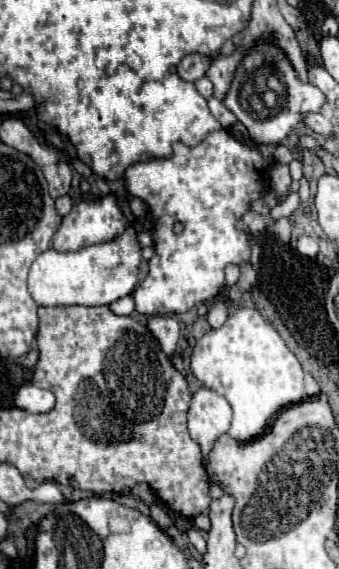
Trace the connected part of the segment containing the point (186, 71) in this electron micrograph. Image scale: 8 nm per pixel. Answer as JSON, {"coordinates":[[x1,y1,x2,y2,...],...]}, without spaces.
{"coordinates":[[192,53,192,55,186,55,180,63,178,63,178,75,186,81,196,81,200,77,204,77,206,69,210,65,210,59,206,55,198,55,198,53]]}

